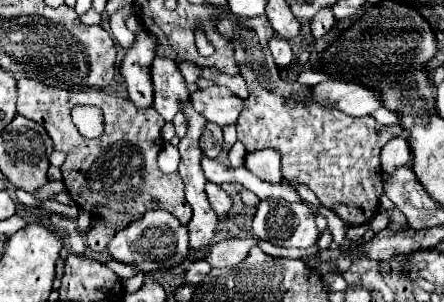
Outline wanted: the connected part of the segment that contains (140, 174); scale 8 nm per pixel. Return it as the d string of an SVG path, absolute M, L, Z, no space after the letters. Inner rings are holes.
M19 79L19 99L17 99L17 113L33 119L37 123L41 123L49 137L53 139L53 145L57 151L67 153L67 167L63 165L63 183L71 195L71 199L75 201L77 207L89 211L93 215L93 219L97 221L85 235L87 245L93 251L105 251L107 243L115 237L115 233L119 233L121 229L125 229L127 225L131 225L133 221L141 219L145 215L145 211L149 209L165 209L169 211L173 217L177 217L181 221L181 225L187 225L191 219L191 207L185 201L185 193L183 193L183 181L179 175L163 175L157 167L157 155L163 147L161 141L161 127L165 125L165 119L153 109L137 109L129 99L117 97L117 95L109 95L105 91L99 89L87 89L87 91L67 91L61 89L57 85L47 85L43 81L37 79ZM75 105L97 105L103 111L103 123L105 123L105 131L101 137L97 139L85 139L81 137L81 133L77 131L77 127L71 121L71 109Z

